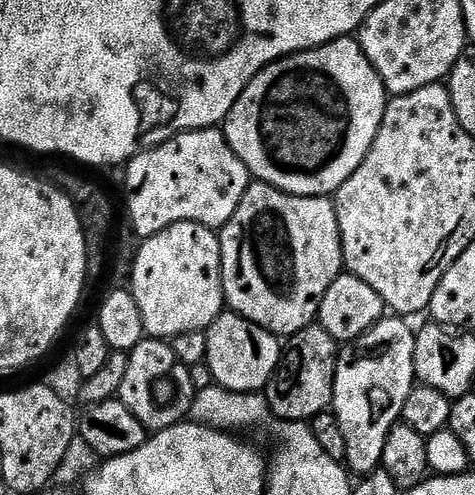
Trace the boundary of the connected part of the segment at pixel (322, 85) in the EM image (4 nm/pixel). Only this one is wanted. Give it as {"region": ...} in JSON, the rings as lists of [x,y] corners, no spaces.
{"region":[[[353,37],[336,39],[321,47],[296,51],[264,67],[235,101],[223,130],[231,149],[247,165],[254,180],[270,183],[288,195],[332,196],[363,165],[383,121],[387,92],[379,73]]]}

